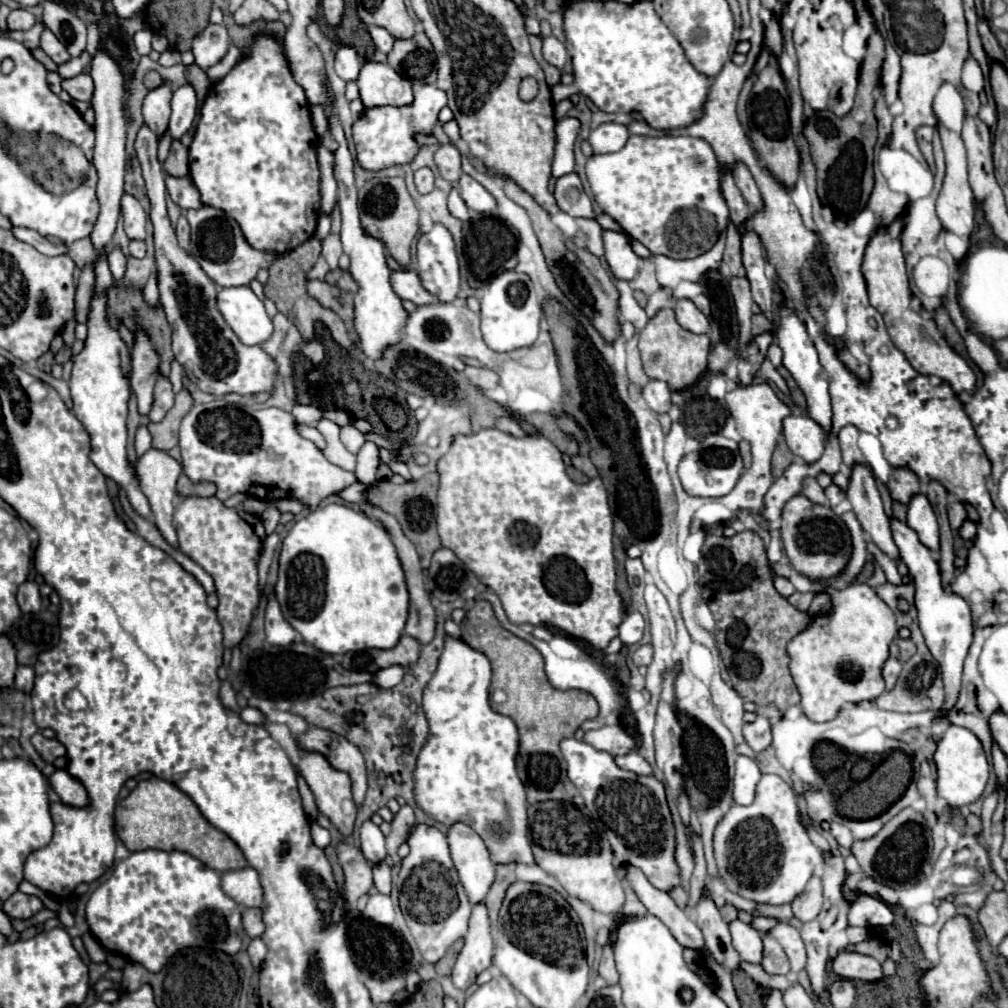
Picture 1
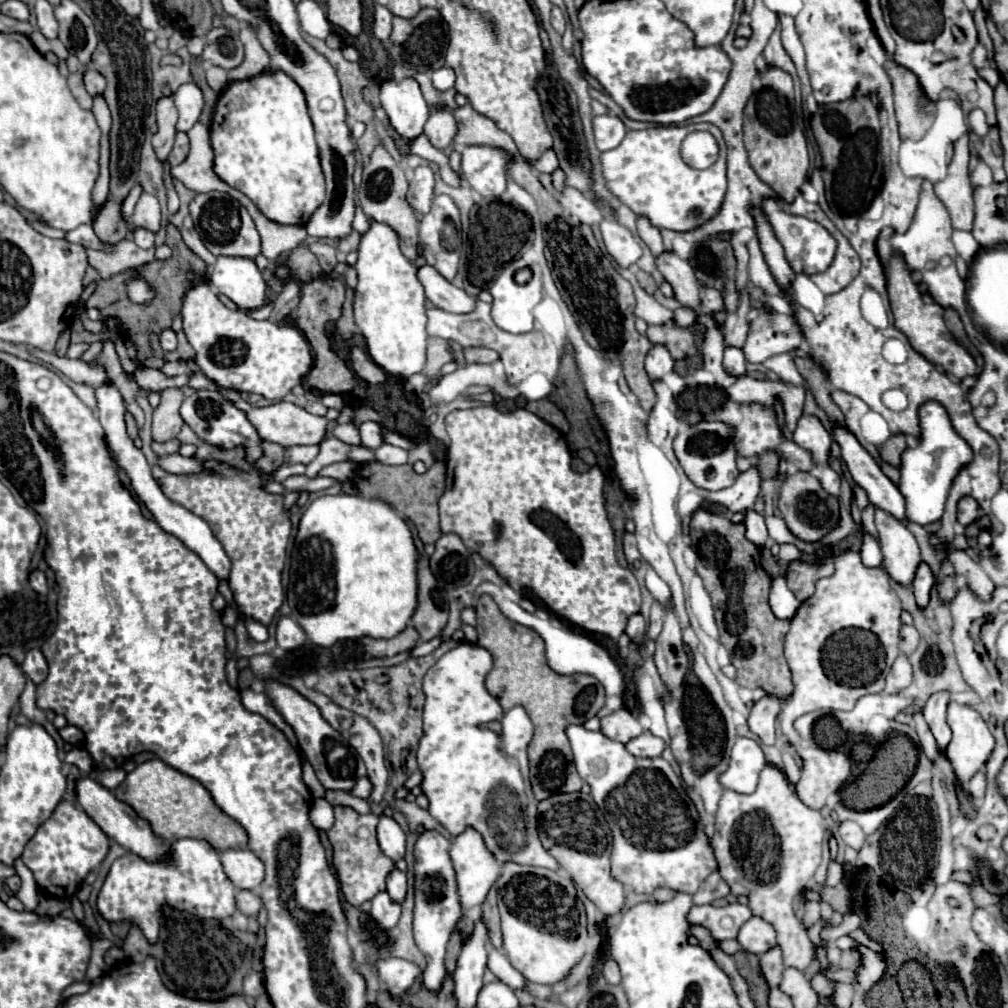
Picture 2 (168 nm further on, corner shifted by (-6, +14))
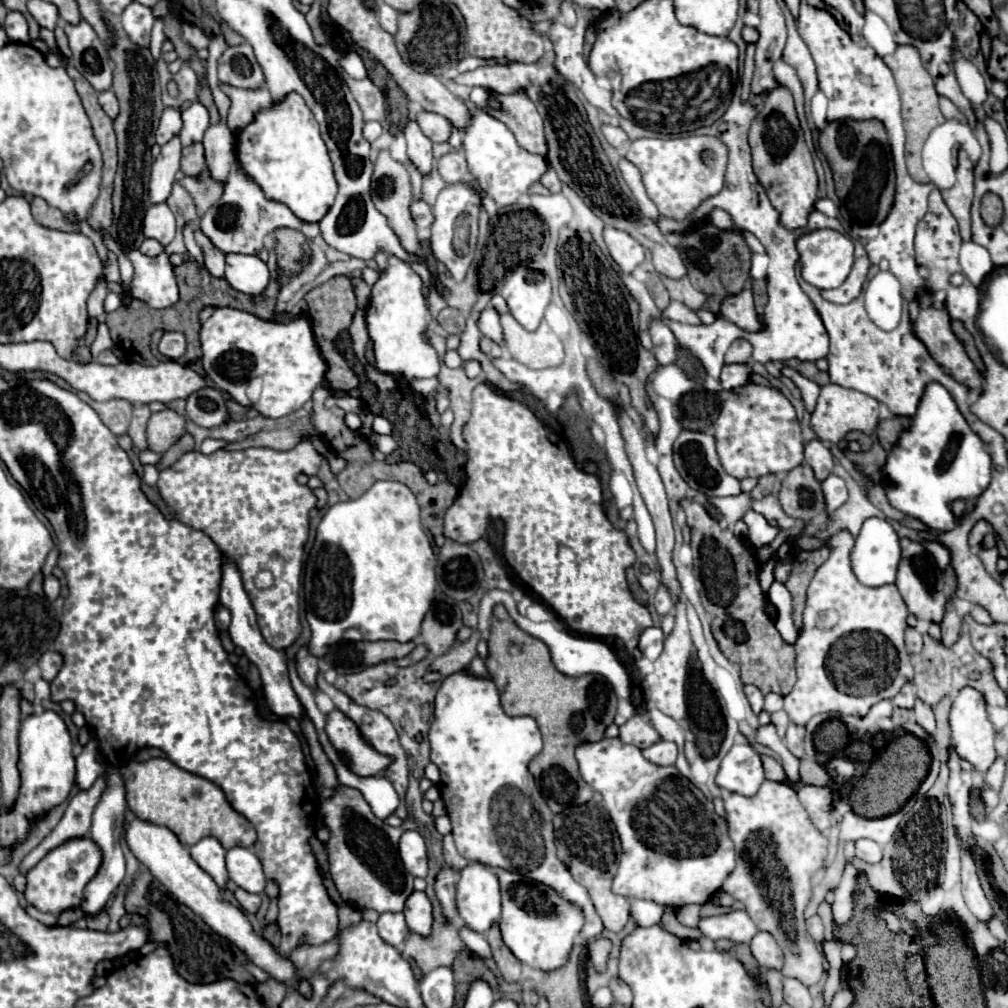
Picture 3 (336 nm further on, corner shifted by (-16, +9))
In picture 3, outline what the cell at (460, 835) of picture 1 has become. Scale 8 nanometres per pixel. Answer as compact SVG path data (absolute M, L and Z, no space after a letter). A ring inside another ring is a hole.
M468 863L460 871L456 907L464 923L484 933L500 919L500 883L496 869L482 863Z

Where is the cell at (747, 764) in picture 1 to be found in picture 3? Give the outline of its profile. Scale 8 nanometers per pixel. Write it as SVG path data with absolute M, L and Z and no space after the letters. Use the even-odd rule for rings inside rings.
M748 743L734 745L730 753L722 759L720 771L716 775L716 783L722 789L728 789L744 797L754 797L764 779L766 777L762 759L756 753L756 749Z

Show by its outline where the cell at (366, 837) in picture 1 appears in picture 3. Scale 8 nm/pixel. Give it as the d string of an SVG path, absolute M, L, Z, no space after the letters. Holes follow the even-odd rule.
M412 829L404 831L398 843L398 849L400 849L400 859L408 869L408 873L412 873L414 877L426 877L428 859L426 859L426 845L420 833Z

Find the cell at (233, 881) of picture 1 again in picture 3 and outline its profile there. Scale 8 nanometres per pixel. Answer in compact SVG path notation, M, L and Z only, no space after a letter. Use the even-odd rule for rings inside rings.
M236 847L226 853L226 869L230 881L248 893L262 893L266 887L266 875L262 871L260 859L252 849Z

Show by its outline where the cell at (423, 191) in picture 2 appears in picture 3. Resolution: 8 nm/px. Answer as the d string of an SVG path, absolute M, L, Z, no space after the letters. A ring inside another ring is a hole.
M424 199L414 201L414 203L412 203L412 207L410 207L410 211L412 211L412 217L414 217L414 221L416 221L418 229L422 229L422 227L430 227L430 225L434 223L432 207L430 207Z

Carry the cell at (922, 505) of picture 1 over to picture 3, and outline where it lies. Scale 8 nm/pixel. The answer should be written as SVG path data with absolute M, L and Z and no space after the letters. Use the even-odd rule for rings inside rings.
M930 383L920 399L916 415L912 417L912 429L908 429L908 433L900 435L900 441L888 455L888 463L880 469L880 473L896 483L894 489L886 489L886 495L896 509L922 521L930 529L948 531L948 529L956 527L952 503L958 499L962 499L962 501L976 499L990 483L990 469L992 469L990 455L988 455L982 439L968 427L966 419L958 411L950 393L940 383Z

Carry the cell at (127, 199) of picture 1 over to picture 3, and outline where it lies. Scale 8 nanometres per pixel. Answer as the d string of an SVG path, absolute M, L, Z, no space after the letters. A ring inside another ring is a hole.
M166 203L150 205L144 217L144 235L158 239L162 245L170 243L176 235L176 219Z

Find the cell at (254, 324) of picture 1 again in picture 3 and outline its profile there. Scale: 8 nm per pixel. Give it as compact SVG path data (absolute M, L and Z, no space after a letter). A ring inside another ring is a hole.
M226 255L226 281L232 289L256 297L264 293L270 283L270 271L260 257L252 255Z

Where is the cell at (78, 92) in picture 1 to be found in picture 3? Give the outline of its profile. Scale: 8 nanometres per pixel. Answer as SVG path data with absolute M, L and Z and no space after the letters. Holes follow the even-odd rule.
M102 91L102 93L98 95L98 101L100 101L102 109L104 109L112 119L118 115L118 99L116 99L116 95L114 95L112 91Z

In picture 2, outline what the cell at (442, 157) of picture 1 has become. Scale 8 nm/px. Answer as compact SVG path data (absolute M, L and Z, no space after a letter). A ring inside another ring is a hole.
M432 112L424 126L424 134L432 146L446 148L454 140L454 134L456 134L454 116L450 112Z

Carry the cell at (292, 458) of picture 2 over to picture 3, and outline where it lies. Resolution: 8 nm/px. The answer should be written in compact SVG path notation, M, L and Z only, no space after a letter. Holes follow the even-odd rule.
M300 441L290 451L274 451L274 449L244 449L244 451L216 451L212 455L202 455L198 451L190 451L182 455L172 467L160 471L158 491L162 499L176 511L176 517L204 531L222 553L230 555L244 581L244 589L252 601L252 607L258 615L258 627L264 639L274 649L286 649L300 635L298 621L298 591L301 589L303 570L304 543L309 535L309 512L316 505L316 497L308 485L298 485L296 477L300 473L318 473L324 463L324 457L312 447L312 443ZM258 571L270 571L274 575L274 583L268 589L258 589L254 585L254 577Z

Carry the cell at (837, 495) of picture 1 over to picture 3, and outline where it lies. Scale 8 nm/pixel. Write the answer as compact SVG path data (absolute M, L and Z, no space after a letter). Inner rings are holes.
M830 475L826 481L822 481L822 489L824 489L824 497L828 501L828 511L838 509L848 499L846 483L838 475Z

